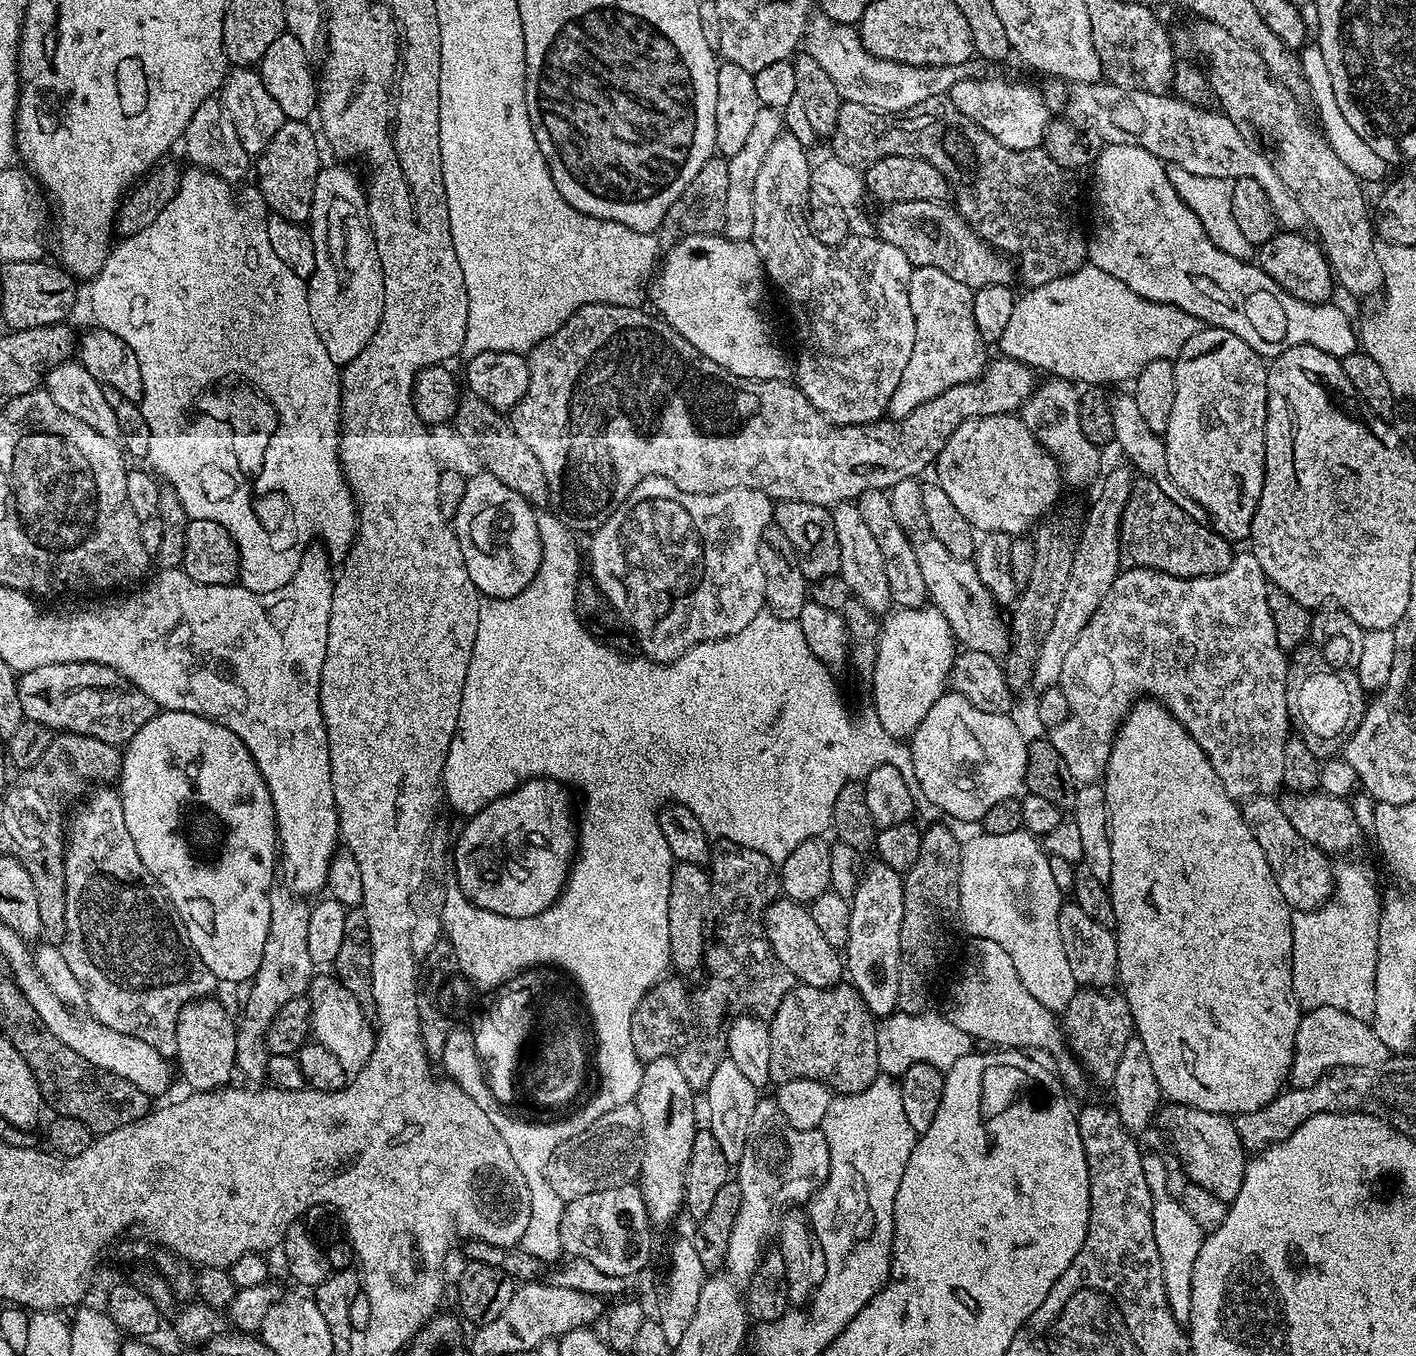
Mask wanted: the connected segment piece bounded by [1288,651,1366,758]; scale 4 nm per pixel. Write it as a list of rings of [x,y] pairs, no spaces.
[[[1316,651],[1312,656],[1312,682],[1306,682],[1300,692],[1300,710],[1288,710],[1288,719],[1295,735],[1306,742],[1310,754],[1317,758],[1335,757],[1352,737],[1354,730],[1358,730],[1364,717],[1365,693],[1356,686],[1348,688],[1347,682],[1340,676],[1343,675]]]

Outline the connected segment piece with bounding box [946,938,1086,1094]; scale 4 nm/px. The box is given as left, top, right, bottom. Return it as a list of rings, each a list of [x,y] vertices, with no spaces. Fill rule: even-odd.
[[[972,938],[967,941],[964,961],[960,964],[960,973],[952,984],[952,993],[948,996],[948,1019],[966,1034],[977,1041],[985,1040],[985,1045],[999,1046],[1004,1050],[1032,1050],[1045,1048],[1056,1055],[1055,1071],[1061,1084],[1069,1093],[1075,1094],[1086,1084],[1086,1073],[1080,1067],[1080,1061],[1066,1047],[1061,1021],[1057,1013],[1052,1012],[1018,978],[1014,962],[998,942],[990,938]]]

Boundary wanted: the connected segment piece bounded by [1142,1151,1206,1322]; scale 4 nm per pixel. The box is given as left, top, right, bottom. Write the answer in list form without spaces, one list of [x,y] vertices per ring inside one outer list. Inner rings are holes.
[[[1145,1151],[1142,1155],[1142,1174],[1146,1174],[1146,1186],[1152,1195],[1152,1221],[1154,1222],[1154,1242],[1158,1242],[1158,1258],[1162,1258],[1162,1278],[1166,1286],[1166,1298],[1177,1322],[1190,1318],[1190,1286],[1194,1278],[1194,1258],[1202,1246],[1206,1233],[1186,1214],[1175,1195],[1168,1193],[1168,1168],[1164,1160],[1154,1153]]]

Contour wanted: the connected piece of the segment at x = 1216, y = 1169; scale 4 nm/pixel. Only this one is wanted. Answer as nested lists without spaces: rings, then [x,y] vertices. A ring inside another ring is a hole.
[[[1168,1102],[1157,1111],[1155,1123],[1158,1128],[1160,1124],[1166,1135],[1172,1136],[1172,1148],[1188,1175],[1187,1179],[1191,1183],[1201,1184],[1206,1190],[1210,1190],[1210,1194],[1222,1198],[1224,1204],[1231,1204],[1232,1199],[1242,1190],[1244,1171],[1250,1163],[1236,1129],[1235,1119],[1223,1112],[1207,1112],[1188,1108],[1185,1104]]]

